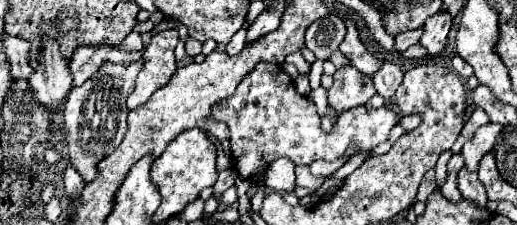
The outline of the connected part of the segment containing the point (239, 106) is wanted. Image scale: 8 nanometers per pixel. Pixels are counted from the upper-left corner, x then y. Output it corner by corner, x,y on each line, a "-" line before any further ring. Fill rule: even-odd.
259,63
259,67
255,67
255,71
251,71
243,83
239,83
231,97
223,99
223,103
215,103
211,113
217,121
227,123
231,133
231,155
235,171
249,181
255,175
267,171
271,161
279,157
289,157
295,165
309,165
317,159
337,159
343,155
349,143
359,145
361,151
375,149
379,143
389,139
391,129
401,119
397,111
385,105
379,109
355,107
339,115
333,131
325,133
321,129
321,119
313,101
309,97
301,97
293,87
291,77
273,63

